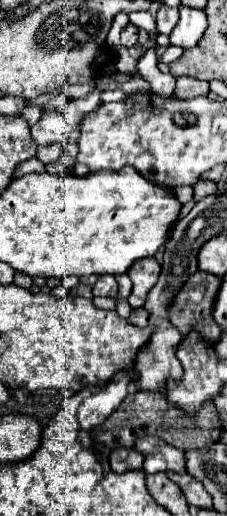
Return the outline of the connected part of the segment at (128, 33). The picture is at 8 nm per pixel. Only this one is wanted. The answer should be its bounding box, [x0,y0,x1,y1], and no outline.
[121,24,139,46]

